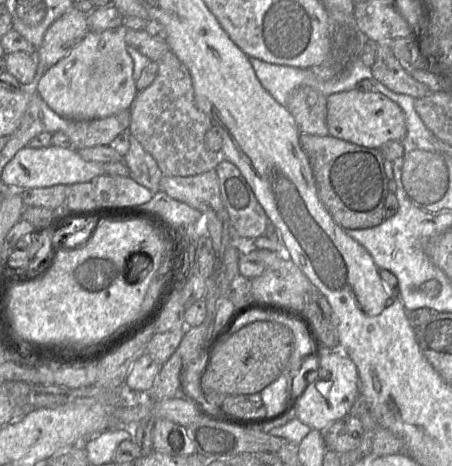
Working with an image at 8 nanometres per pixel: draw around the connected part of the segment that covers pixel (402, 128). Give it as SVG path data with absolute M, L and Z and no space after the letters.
M352 90L327 96L327 128L329 135L355 145L379 149L388 141L400 141L406 135L405 116L398 104L377 91Z

